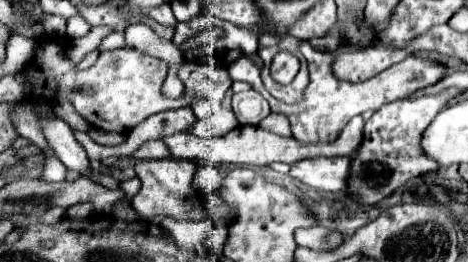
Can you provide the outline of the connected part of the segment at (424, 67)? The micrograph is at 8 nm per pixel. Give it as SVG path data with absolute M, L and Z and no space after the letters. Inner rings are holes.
M307 41L301 43L301 51L303 57L309 63L309 77L311 83L305 89L305 99L301 103L295 105L287 105L277 101L275 97L271 97L263 83L261 83L261 71L257 65L253 63L251 56L242 56L235 60L235 63L227 66L227 71L233 81L248 81L255 91L259 91L265 99L269 99L271 111L273 113L283 113L293 129L293 137L301 143L329 143L335 141L341 133L341 129L349 123L351 117L355 115L363 115L363 113L373 113L377 111L383 103L395 101L395 99L403 99L419 89L425 89L429 85L435 85L437 81L441 81L447 73L449 67L437 63L437 61L429 61L429 59L421 59L421 57L405 57L401 63L393 65L391 69L385 69L385 73L379 73L367 81L361 83L349 83L349 81L339 81L337 77L333 77L333 61L335 61L335 53L325 53L325 51L315 51Z

